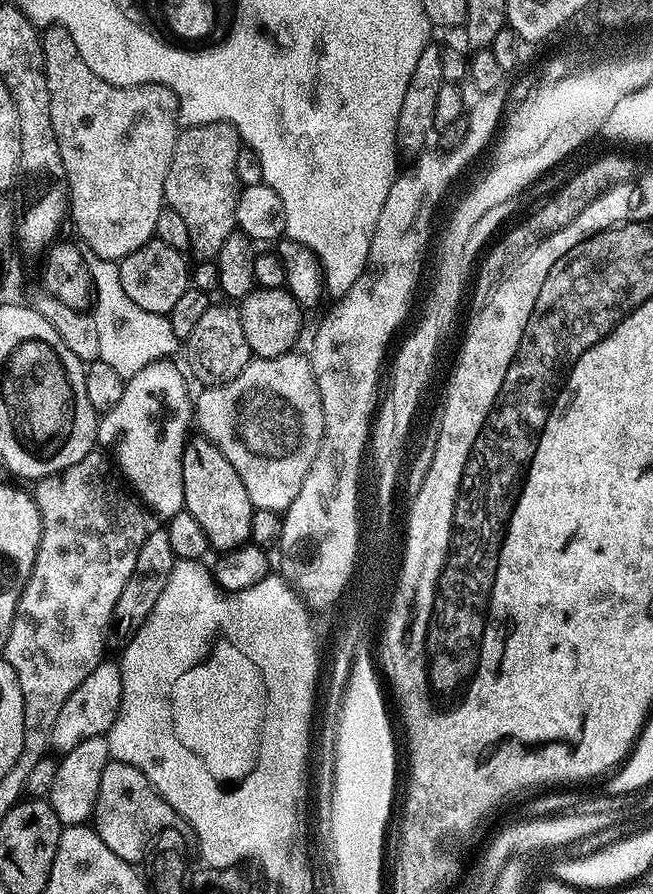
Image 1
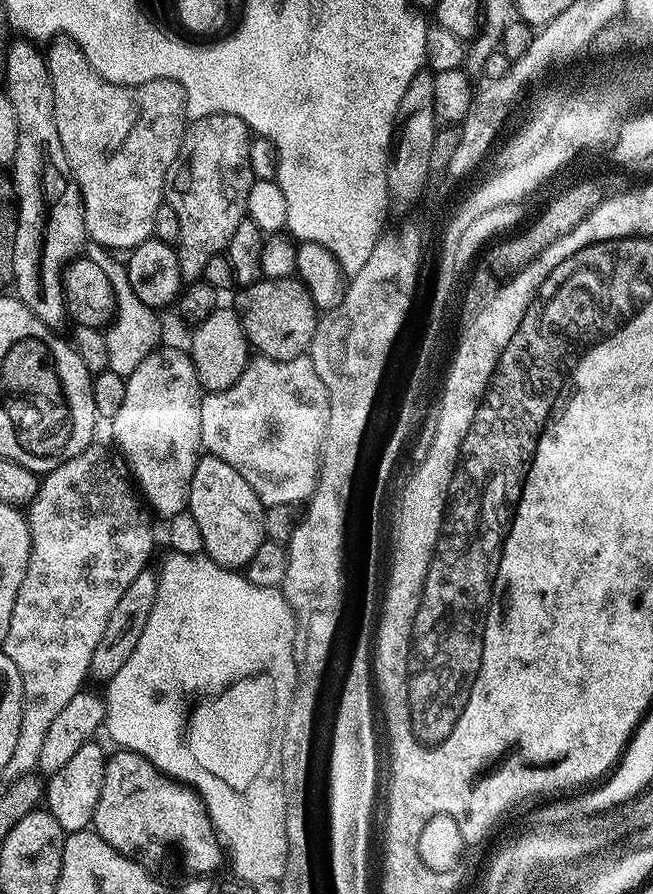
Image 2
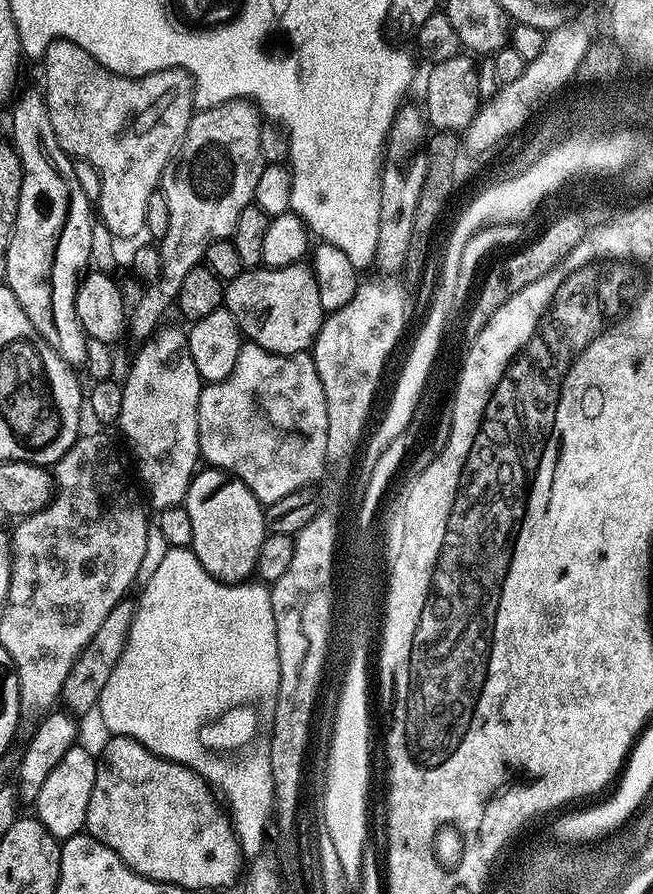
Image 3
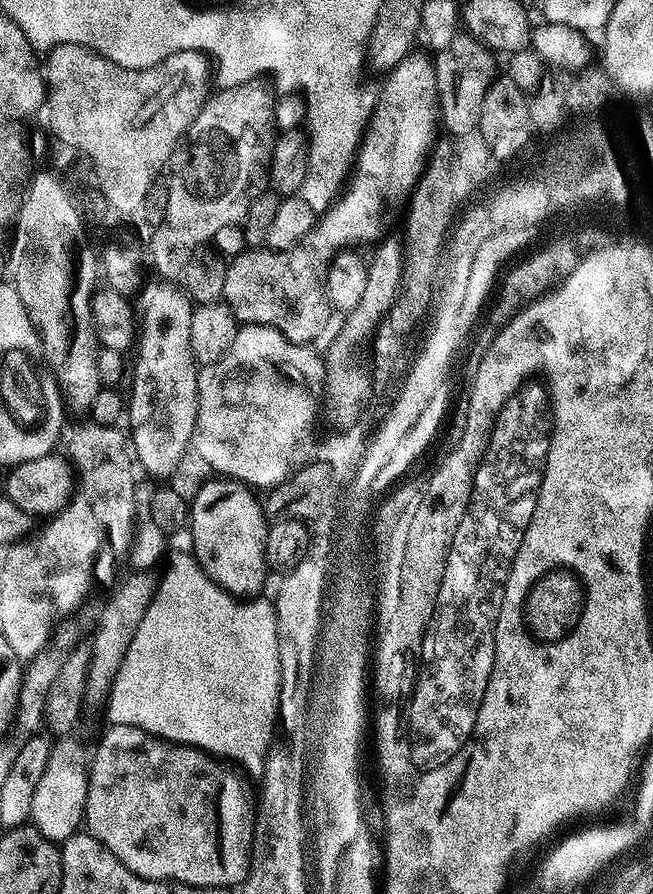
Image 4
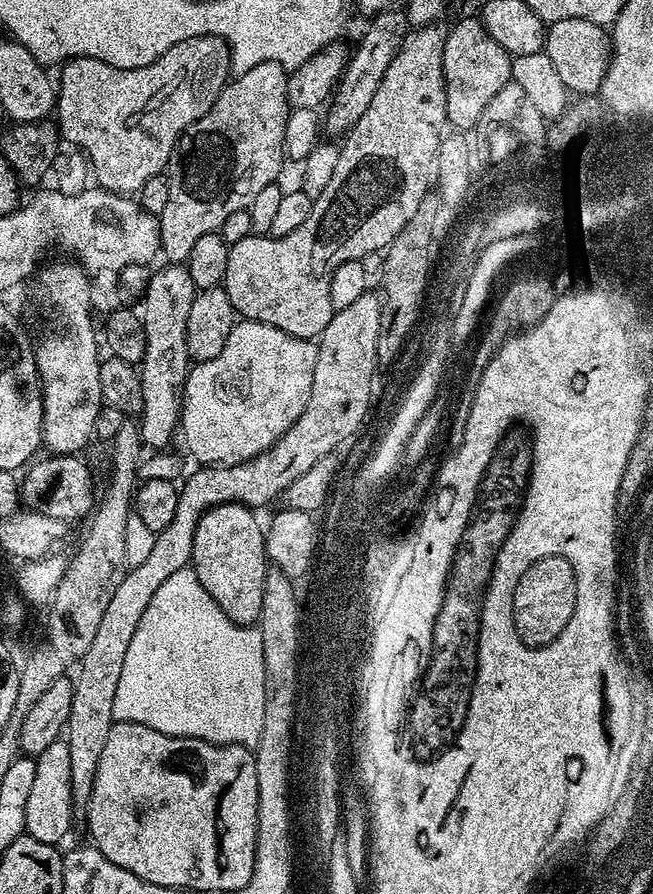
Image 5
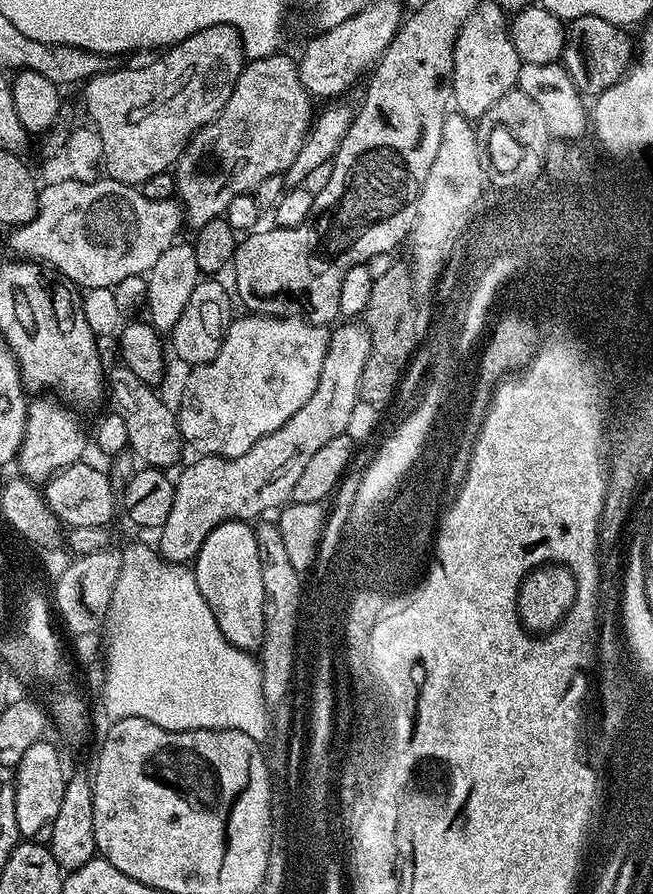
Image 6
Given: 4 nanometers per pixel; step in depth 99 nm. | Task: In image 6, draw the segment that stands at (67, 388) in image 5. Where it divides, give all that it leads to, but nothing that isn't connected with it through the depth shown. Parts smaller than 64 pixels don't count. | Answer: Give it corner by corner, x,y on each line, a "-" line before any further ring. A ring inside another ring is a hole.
52,400
31,401
28,410
28,431
24,444
20,447
18,465
20,464
21,470
24,471
21,473
33,482
47,481
62,469
85,459
84,428
76,417
79,415
71,407
60,404
55,404

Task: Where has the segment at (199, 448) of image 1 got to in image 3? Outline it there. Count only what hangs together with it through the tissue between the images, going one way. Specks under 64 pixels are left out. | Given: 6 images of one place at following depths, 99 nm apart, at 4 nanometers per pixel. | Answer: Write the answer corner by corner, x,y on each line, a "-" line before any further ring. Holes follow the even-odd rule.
201,467
193,475
182,507
190,518
190,527
193,530
190,545
192,553
215,580
221,580
224,584
239,584
247,581
257,571
260,548
266,537
265,509
260,499
238,477
231,472
225,472
223,468

